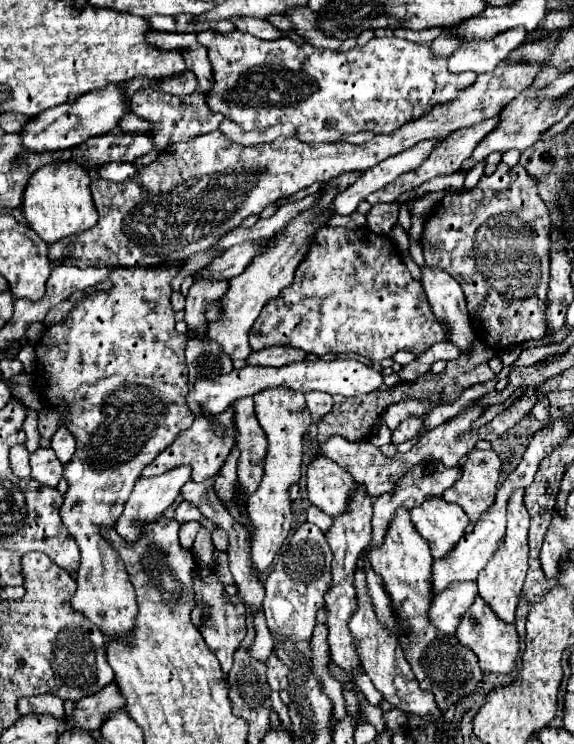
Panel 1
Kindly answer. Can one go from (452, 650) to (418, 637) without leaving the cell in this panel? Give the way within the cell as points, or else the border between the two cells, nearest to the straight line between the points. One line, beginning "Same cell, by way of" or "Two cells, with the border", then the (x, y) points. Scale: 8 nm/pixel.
Same cell, by way of (432, 652)

